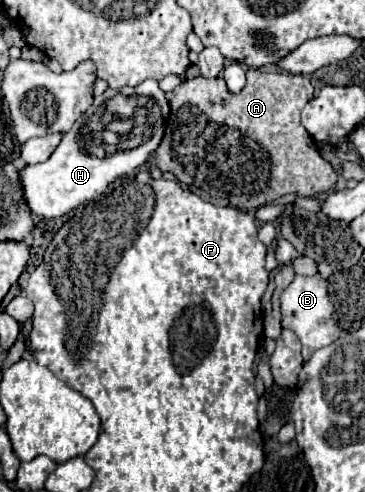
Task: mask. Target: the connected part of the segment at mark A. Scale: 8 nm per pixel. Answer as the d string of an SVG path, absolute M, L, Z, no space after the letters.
M250 68L246 72L248 82L238 96L232 96L226 90L226 84L220 76L186 78L182 84L178 84L172 92L166 94L172 112L168 118L168 128L162 138L162 144L156 150L156 166L162 172L172 172L182 184L192 184L200 190L208 190L214 198L226 198L230 206L242 212L270 204L276 200L276 196L292 192L300 196L318 196L334 188L334 168L318 154L316 142L300 124L300 112L304 104L314 96L314 88L306 76L290 76L292 74Z

